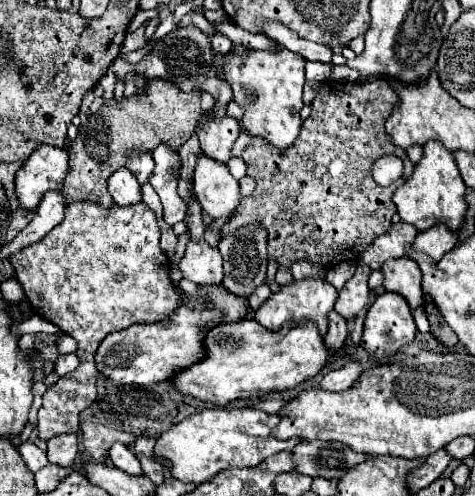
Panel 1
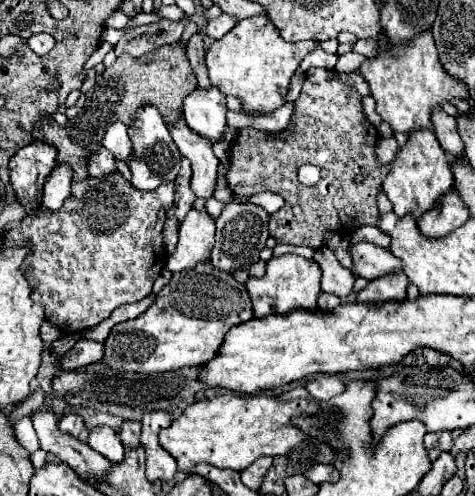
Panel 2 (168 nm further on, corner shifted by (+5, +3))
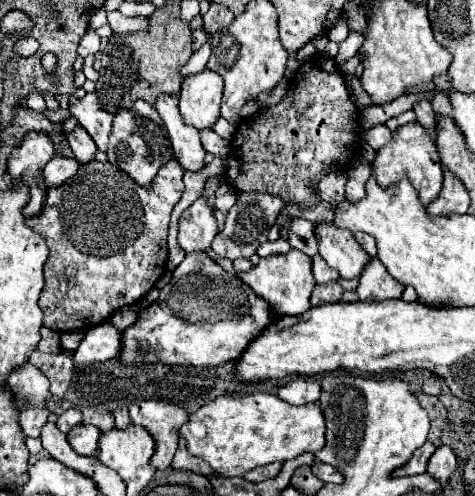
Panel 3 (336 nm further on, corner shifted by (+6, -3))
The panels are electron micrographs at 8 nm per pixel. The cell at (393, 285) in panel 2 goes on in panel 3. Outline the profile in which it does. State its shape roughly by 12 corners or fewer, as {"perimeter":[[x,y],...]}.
{"perimeter":[[378,258],[364,268],[360,300],[400,298],[404,284]]}

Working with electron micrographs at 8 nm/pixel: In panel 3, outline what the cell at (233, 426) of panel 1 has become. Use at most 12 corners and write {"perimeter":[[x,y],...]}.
{"perimeter":[[220,396],[178,430],[220,476],[324,448],[318,404]]}

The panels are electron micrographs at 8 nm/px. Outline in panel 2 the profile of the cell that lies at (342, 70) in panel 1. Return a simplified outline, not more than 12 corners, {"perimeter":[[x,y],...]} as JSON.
{"perimeter":[[357,52],[339,56],[337,72],[357,72],[365,56]]}

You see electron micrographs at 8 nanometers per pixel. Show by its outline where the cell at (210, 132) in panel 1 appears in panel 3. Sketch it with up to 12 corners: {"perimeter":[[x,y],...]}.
{"perimeter":[[186,76],[180,114],[196,130],[220,118],[222,78]]}

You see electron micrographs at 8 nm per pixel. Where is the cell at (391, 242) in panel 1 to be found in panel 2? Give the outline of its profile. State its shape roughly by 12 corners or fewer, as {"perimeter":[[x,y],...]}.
{"perimeter":[[361,226],[351,242],[389,248],[389,236],[375,226]]}

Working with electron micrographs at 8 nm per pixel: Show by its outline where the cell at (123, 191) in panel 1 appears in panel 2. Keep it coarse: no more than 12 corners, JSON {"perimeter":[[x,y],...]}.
{"perimeter":[[107,148],[89,154],[87,168],[93,176],[117,172]]}

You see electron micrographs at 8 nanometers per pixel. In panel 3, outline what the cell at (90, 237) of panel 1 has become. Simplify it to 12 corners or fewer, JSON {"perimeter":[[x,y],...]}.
{"perimeter":[[84,164],[26,218],[44,326],[88,332],[164,274],[184,192]]}

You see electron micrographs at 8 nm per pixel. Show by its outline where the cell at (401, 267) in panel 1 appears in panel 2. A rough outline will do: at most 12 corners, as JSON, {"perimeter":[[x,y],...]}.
{"perimeter":[[351,244],[351,272],[365,280],[401,270],[389,250]]}

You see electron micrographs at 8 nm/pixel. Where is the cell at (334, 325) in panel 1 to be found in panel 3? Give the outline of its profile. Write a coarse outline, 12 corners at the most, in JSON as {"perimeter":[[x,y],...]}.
{"perimeter":[[338,282],[328,286],[316,284],[310,304],[322,306],[340,302],[342,286]]}

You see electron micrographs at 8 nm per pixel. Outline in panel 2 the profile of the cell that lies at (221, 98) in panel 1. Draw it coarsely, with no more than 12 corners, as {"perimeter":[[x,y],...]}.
{"perimeter":[[203,34],[187,42],[187,58],[200,88],[209,88]]}

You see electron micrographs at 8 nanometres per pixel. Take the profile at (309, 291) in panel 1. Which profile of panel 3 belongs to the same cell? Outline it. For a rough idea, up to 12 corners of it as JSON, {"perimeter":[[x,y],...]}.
{"perimeter":[[300,250],[240,274],[276,316],[300,316],[316,286]]}

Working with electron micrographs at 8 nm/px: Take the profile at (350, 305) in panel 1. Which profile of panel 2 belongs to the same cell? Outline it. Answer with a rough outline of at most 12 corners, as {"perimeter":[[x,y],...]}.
{"perimeter":[[327,246],[313,258],[323,272],[321,290],[347,298],[355,276]]}

